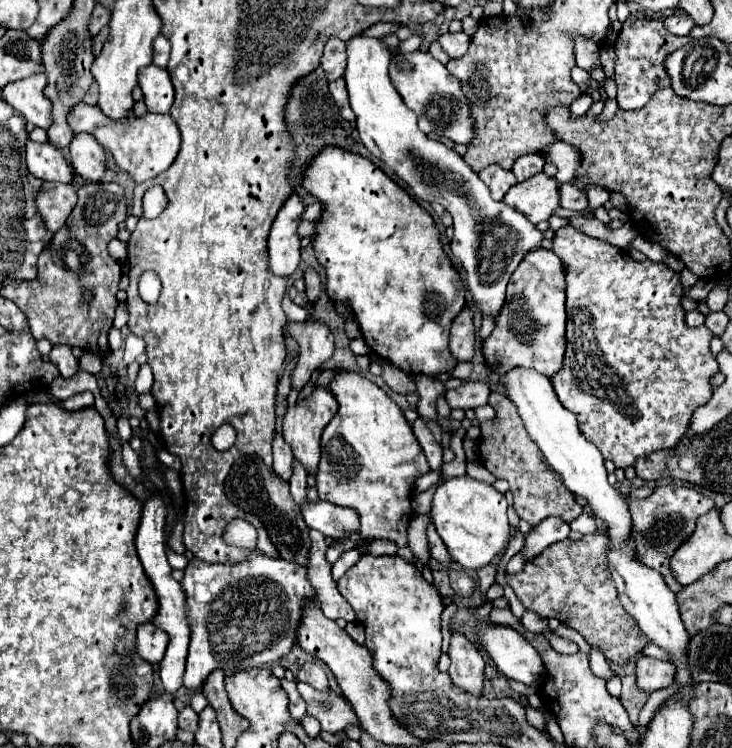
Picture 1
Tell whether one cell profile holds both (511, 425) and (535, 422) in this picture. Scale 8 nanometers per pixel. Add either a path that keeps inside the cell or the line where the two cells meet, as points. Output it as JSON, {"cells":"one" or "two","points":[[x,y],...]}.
{"cells":"two","points":[[504,392],[515,404],[515,409],[517,409],[519,417],[523,420],[527,433],[542,451],[545,461],[557,473]]}

